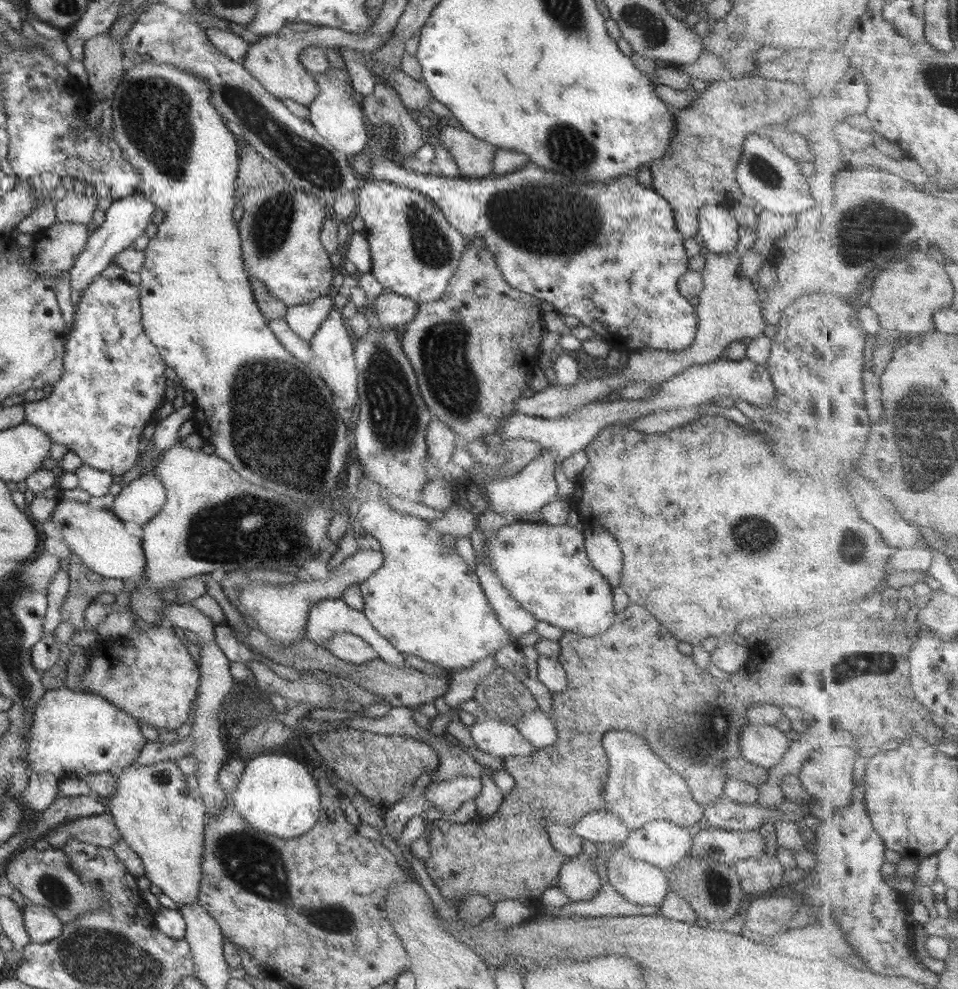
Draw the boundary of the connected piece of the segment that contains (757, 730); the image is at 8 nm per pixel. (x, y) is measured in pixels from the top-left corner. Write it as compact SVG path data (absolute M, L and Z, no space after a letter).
M748 724L739 734L739 755L751 765L768 770L781 761L785 754L783 744L785 734L773 725Z

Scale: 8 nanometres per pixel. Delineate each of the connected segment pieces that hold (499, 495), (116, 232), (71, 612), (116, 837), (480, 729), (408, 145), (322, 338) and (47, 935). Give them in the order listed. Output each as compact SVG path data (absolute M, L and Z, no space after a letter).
M541 447L540 454L529 464L523 466L520 472L501 479L487 479L484 484L484 492L486 493L486 498L488 498L491 512L511 521L512 518L519 519L518 514L537 512L537 510L543 508L557 494L555 480L553 479L554 466L555 456L553 452Z
M139 194L129 195L113 201L104 210L103 222L87 237L83 252L77 255L75 262L71 265L71 270L68 272L69 290L73 299L79 296L81 290L85 290L85 286L89 286L89 282L99 276L106 266L109 266L113 255L117 255L123 252L125 248L131 247L133 241L139 235L144 234L145 227L150 223L150 216L153 211L155 211L154 205L147 202Z
M76 554L69 555L66 560L69 567L66 569L69 577L68 591L62 600L60 607L61 621L67 621L73 625L75 631L84 630L83 611L86 606L94 598L96 594L109 592L109 594L117 594L117 592L126 591L123 582L117 579L101 577L95 574L89 567L86 567Z
M101 813L72 819L67 825L56 825L55 833L45 839L51 847L59 848L71 837L96 847L110 848L122 840L114 825L114 818L109 813Z
M480 718L469 727L475 748L502 760L513 756L527 756L535 748L520 736L513 725L507 725L489 718Z
M375 81L373 92L363 98L361 107L374 132L387 124L397 130L397 152L403 160L407 160L423 144L422 133L415 115L396 96L397 93L391 87Z
M332 306L324 322L314 332L313 338L308 342L311 367L316 371L317 376L323 380L326 388L331 390L332 395L337 395L347 408L357 407L357 371L354 359L353 336L340 315L340 310Z
M27 903L22 908L21 913L24 920L24 929L31 941L39 944L57 938L62 922L52 910L49 910L49 907L45 908Z

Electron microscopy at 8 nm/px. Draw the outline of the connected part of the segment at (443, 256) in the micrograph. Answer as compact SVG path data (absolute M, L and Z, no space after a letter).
M362 179L355 191L355 212L363 220L362 235L369 244L370 274L383 291L408 298L415 306L442 299L461 259L465 238L449 226L430 199L389 182Z

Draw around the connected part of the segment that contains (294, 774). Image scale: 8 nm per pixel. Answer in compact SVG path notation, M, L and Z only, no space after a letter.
M275 754L256 755L246 759L245 770L229 802L247 825L282 839L305 834L317 820L320 792L317 781L297 760Z

